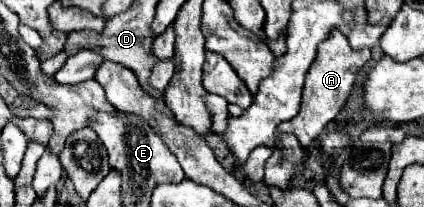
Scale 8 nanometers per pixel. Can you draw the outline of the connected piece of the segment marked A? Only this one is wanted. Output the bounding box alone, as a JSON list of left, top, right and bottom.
[278,32,370,150]

